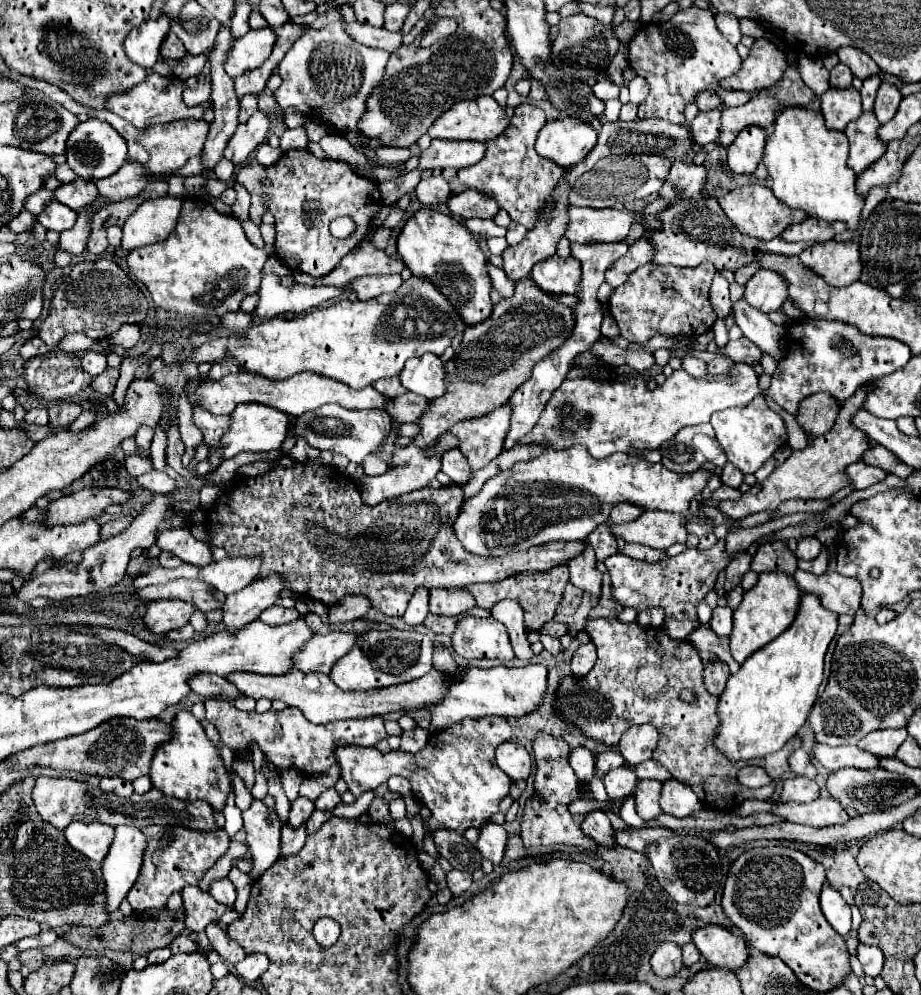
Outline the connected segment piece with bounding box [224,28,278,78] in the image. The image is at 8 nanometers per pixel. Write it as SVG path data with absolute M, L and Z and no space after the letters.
M272 28L250 30L246 36L238 38L226 64L224 64L226 72L234 78L234 76L240 76L248 70L262 66L268 60L268 56L272 54L276 38L278 36Z

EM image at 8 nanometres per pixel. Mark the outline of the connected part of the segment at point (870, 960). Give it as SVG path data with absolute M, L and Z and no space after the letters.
M858 944L858 960L864 966L864 974L876 978L882 970L884 964L884 954L878 946L868 946L868 944Z

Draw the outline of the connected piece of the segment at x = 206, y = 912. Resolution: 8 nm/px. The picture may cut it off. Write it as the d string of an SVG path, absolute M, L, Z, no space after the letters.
M198 886L184 888L182 898L184 898L184 910L186 910L184 924L194 934L202 932L212 922L218 922L220 916L226 912L222 904L218 904L208 892L202 892Z

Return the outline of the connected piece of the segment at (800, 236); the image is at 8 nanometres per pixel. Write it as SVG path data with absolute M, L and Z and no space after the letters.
M806 218L800 224L788 226L782 238L786 242L826 242L844 230L846 230L844 222L824 222L818 218Z

